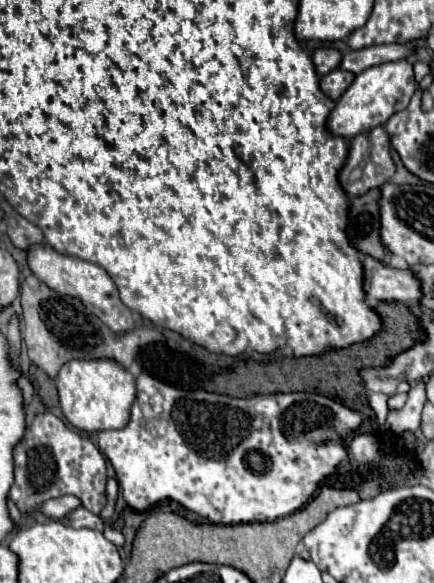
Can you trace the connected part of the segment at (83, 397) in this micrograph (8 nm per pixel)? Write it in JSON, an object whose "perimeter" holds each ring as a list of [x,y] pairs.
{"perimeter":[[[71,361],[61,367],[55,383],[63,415],[75,429],[97,433],[105,429],[123,429],[129,423],[129,409],[135,401],[135,377],[115,361]]]}

